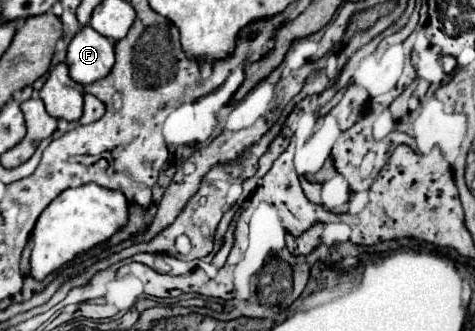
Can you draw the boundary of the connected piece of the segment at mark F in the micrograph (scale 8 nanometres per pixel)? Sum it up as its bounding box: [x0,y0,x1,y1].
[66,26,114,86]

